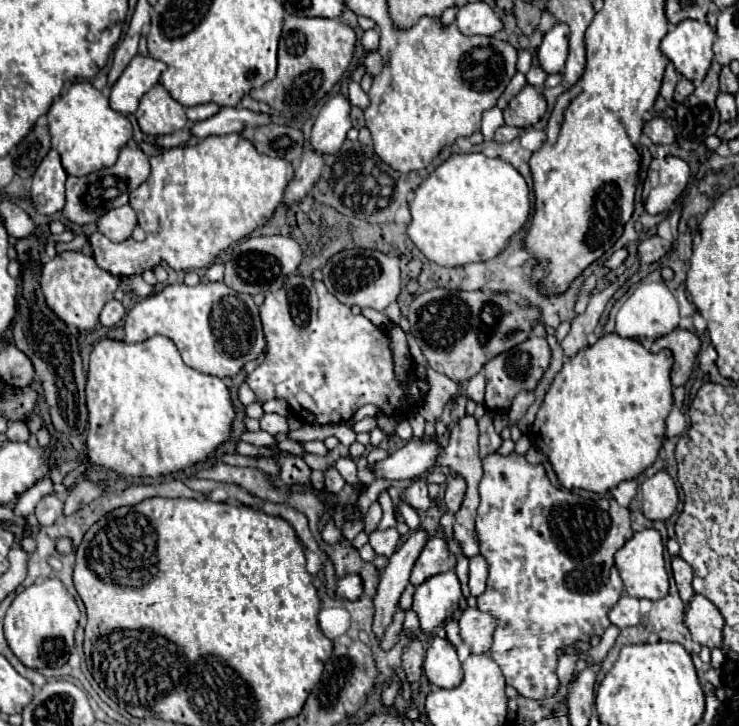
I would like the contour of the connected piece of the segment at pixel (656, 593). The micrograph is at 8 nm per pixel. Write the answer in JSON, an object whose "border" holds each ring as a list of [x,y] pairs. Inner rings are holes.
{"border":[[[640,530],[636,532],[618,552],[616,552],[616,568],[620,578],[624,580],[624,588],[634,598],[660,600],[668,594],[668,574],[664,568],[664,544],[658,530]]]}

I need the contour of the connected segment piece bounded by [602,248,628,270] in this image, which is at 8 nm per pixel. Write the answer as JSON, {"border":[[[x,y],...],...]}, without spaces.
{"border":[[[622,248],[622,250],[616,250],[606,262],[602,262],[602,266],[606,266],[606,268],[610,268],[610,270],[614,270],[614,268],[618,268],[624,260],[626,260],[626,256],[628,256],[628,252],[626,252],[626,248]]]}

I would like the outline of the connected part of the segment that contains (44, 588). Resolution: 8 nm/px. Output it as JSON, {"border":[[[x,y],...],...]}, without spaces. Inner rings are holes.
{"border":[[[58,578],[34,582],[20,592],[4,616],[4,638],[14,656],[28,668],[60,668],[74,650],[74,634],[80,620],[80,608],[74,596]]]}

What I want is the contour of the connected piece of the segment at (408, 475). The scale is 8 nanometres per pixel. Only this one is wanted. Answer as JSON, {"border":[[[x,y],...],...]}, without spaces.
{"border":[[[410,440],[404,448],[390,454],[386,460],[376,464],[368,464],[370,472],[376,478],[384,480],[414,480],[424,476],[432,466],[434,458],[438,456],[438,442],[436,440]]]}

